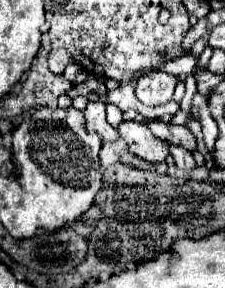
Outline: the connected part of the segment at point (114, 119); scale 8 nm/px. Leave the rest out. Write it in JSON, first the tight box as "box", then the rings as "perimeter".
{"box":[106,104,123,130],"perimeter":[[[113,104],[106,105],[107,121],[117,130],[119,124],[123,121],[123,113]]]}

